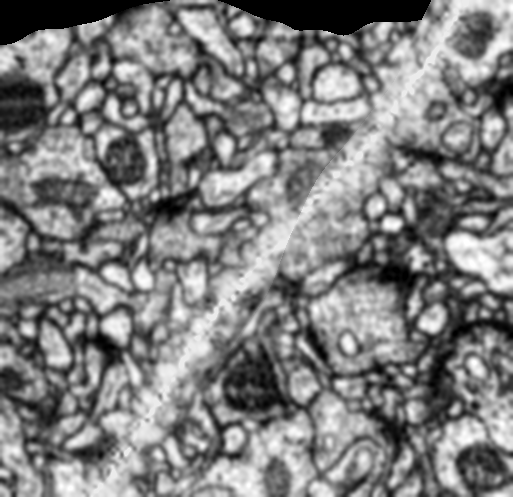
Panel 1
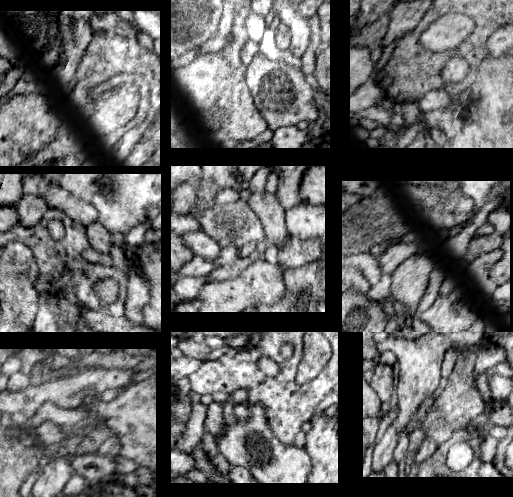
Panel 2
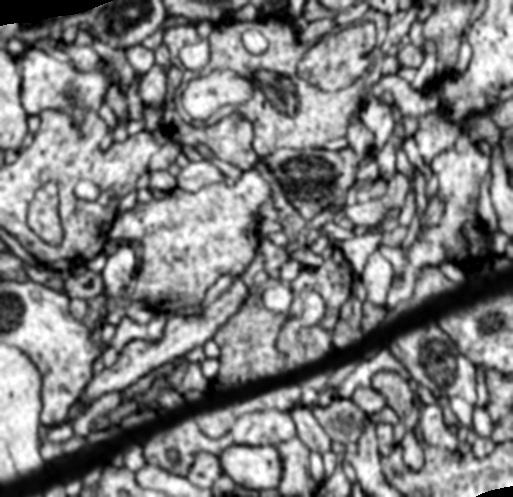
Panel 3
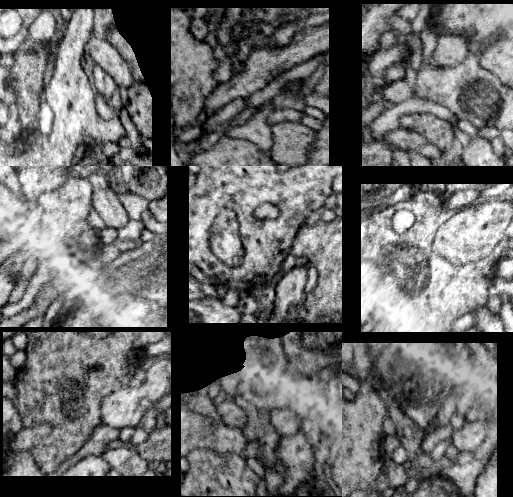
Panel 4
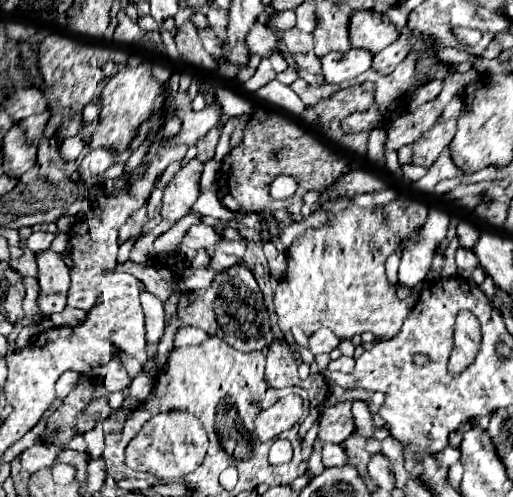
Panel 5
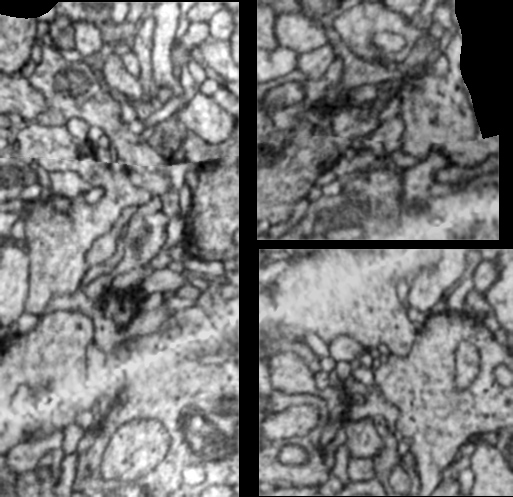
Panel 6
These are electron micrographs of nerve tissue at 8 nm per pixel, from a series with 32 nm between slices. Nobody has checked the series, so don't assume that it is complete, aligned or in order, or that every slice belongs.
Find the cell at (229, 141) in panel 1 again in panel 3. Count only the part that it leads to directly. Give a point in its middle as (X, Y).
(370, 400)

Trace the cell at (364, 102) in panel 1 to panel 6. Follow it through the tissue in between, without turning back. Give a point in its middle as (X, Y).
(268, 65)

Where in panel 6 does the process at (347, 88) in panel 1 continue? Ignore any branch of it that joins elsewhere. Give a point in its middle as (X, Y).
(299, 32)

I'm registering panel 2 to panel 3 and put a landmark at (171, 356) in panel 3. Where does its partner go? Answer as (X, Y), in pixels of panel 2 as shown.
(41, 385)

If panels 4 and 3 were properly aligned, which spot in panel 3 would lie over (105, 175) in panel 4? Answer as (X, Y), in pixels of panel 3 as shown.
(505, 147)

